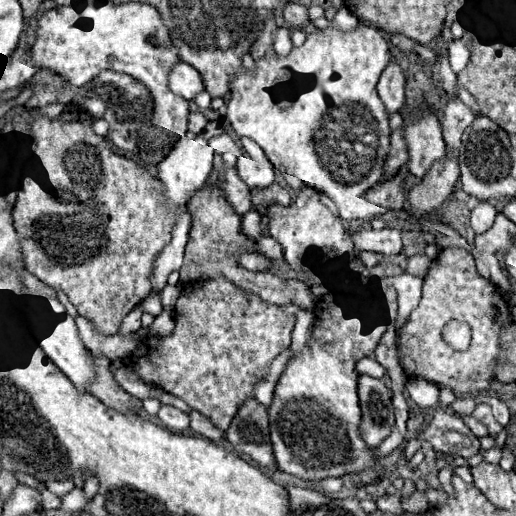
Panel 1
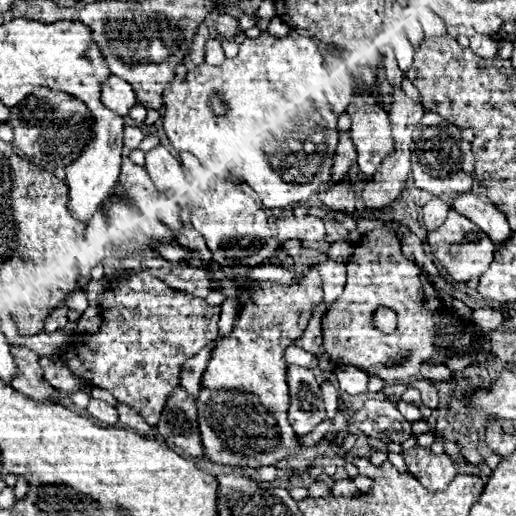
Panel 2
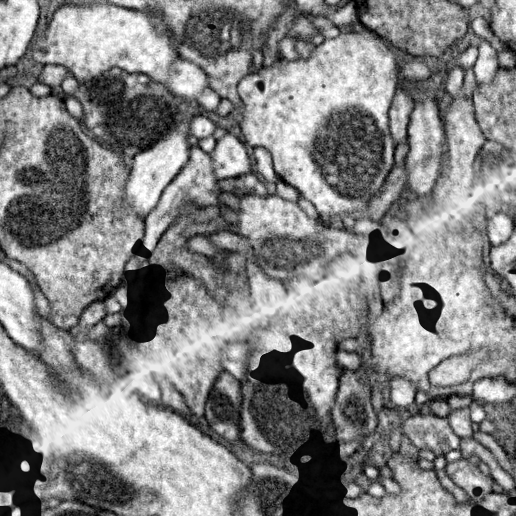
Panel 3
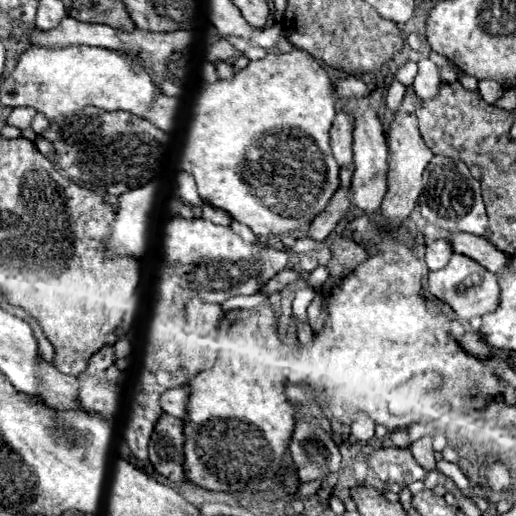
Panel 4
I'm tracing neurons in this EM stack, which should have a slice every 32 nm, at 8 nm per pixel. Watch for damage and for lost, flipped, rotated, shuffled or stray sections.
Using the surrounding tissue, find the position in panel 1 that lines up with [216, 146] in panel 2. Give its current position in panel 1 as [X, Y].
[278, 132]

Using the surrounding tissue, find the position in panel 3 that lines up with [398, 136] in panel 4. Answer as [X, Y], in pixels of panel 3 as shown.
[453, 119]

